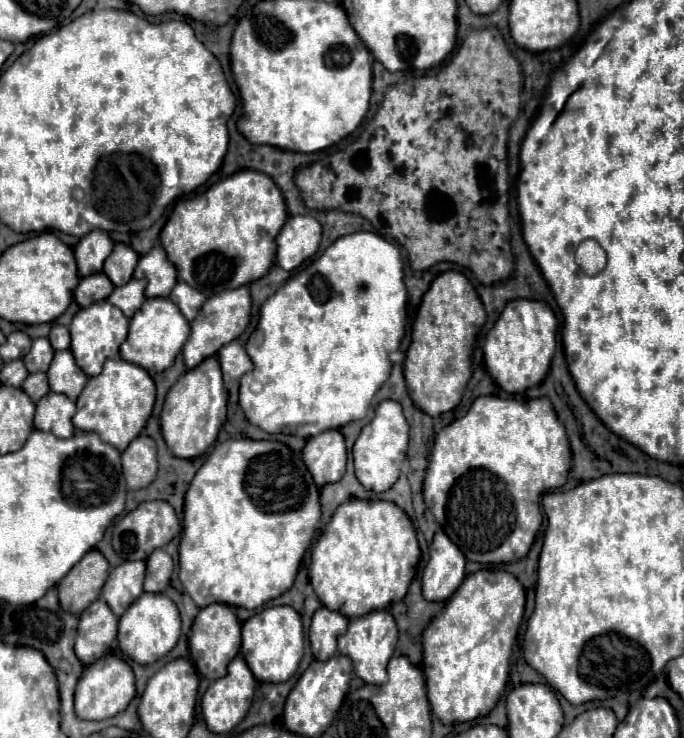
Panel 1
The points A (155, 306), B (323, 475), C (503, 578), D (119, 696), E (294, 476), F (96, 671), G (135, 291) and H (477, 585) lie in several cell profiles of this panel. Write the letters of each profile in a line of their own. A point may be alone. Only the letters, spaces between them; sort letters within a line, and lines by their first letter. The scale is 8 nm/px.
A
B
C H
D F
E
G

